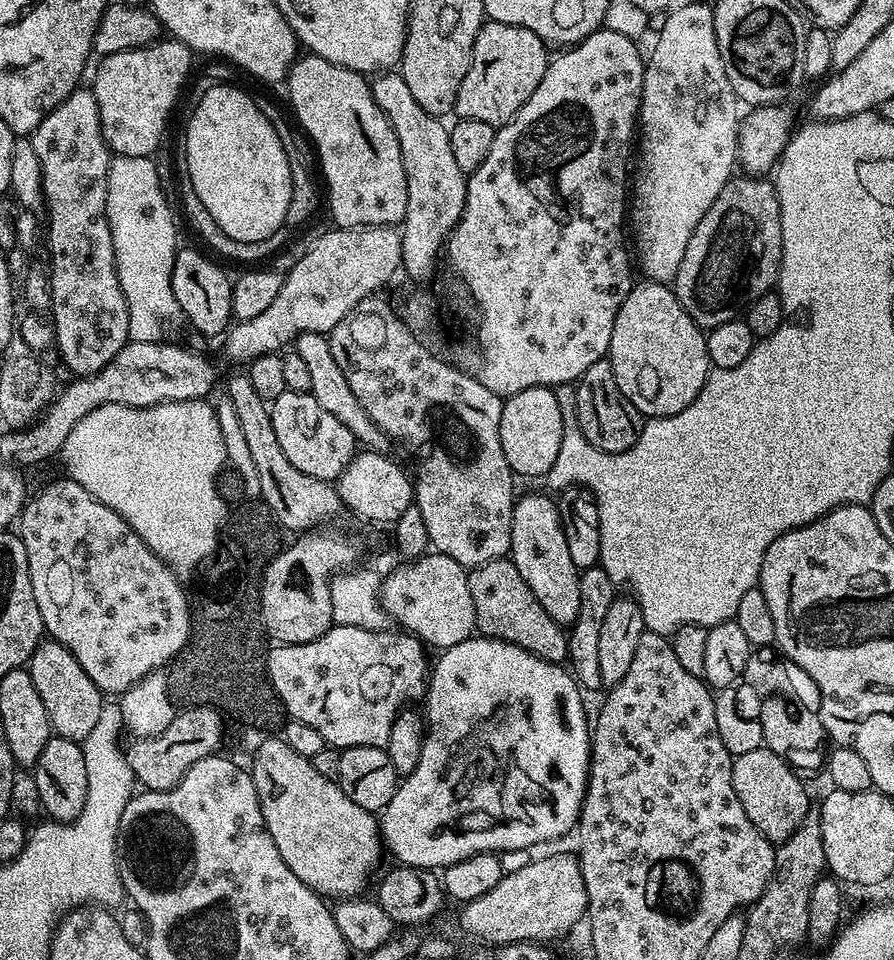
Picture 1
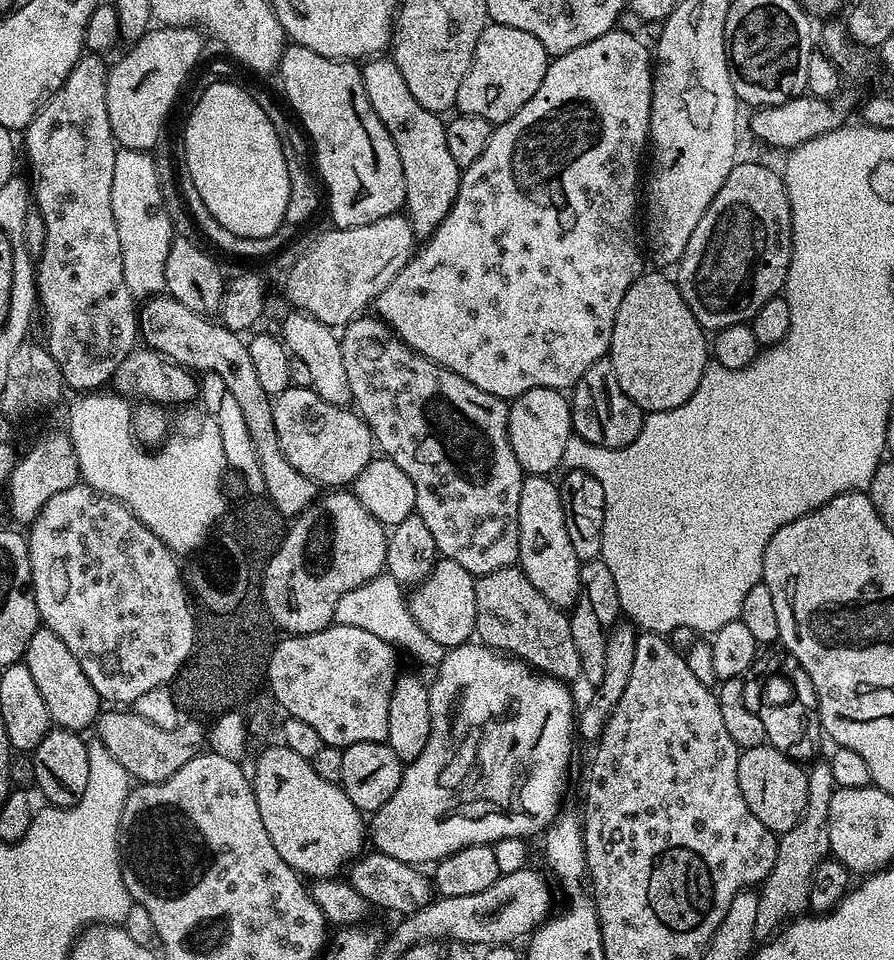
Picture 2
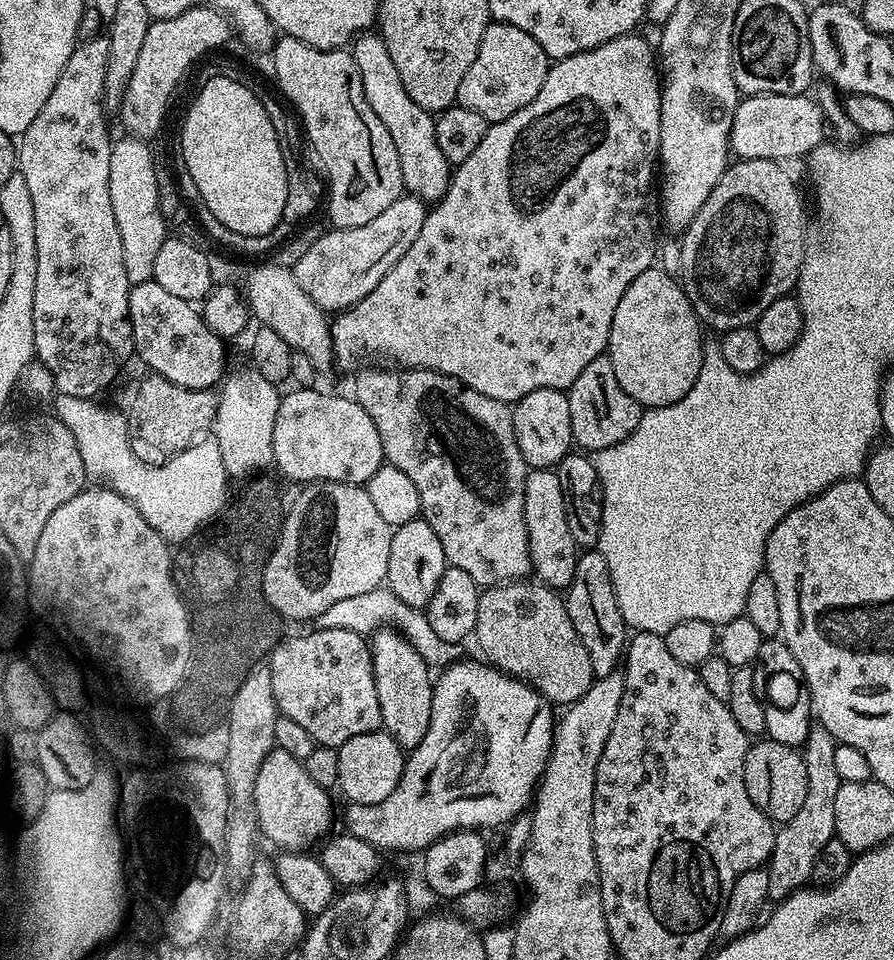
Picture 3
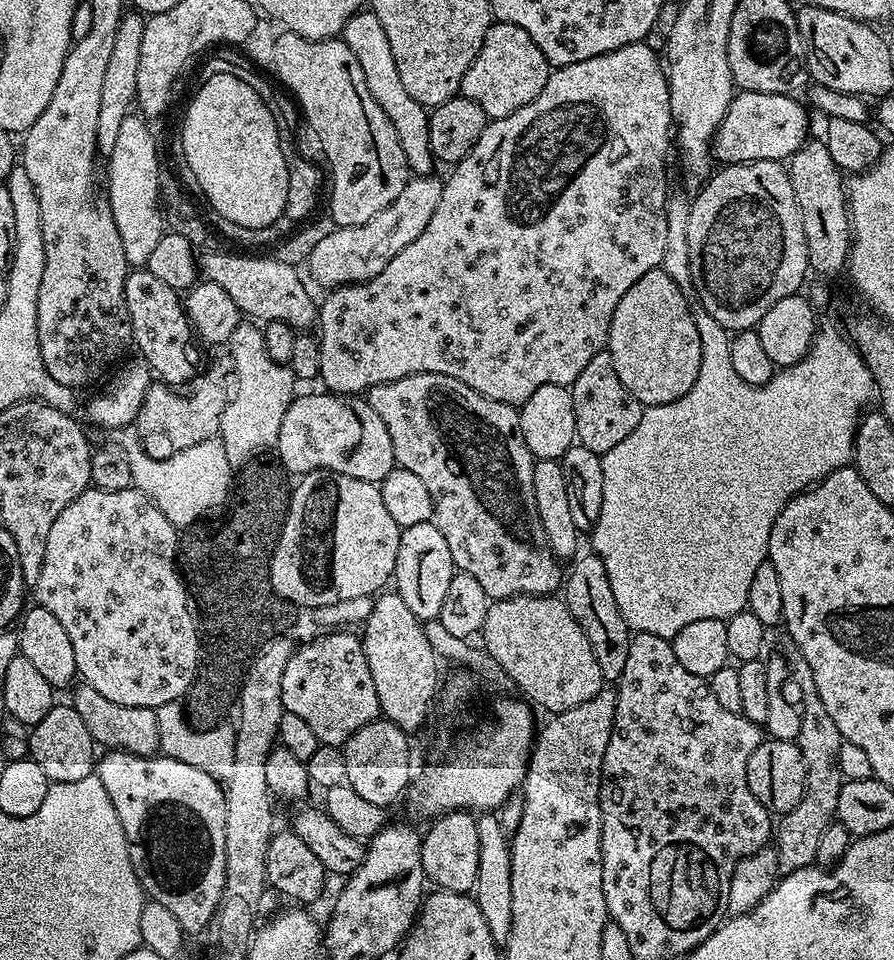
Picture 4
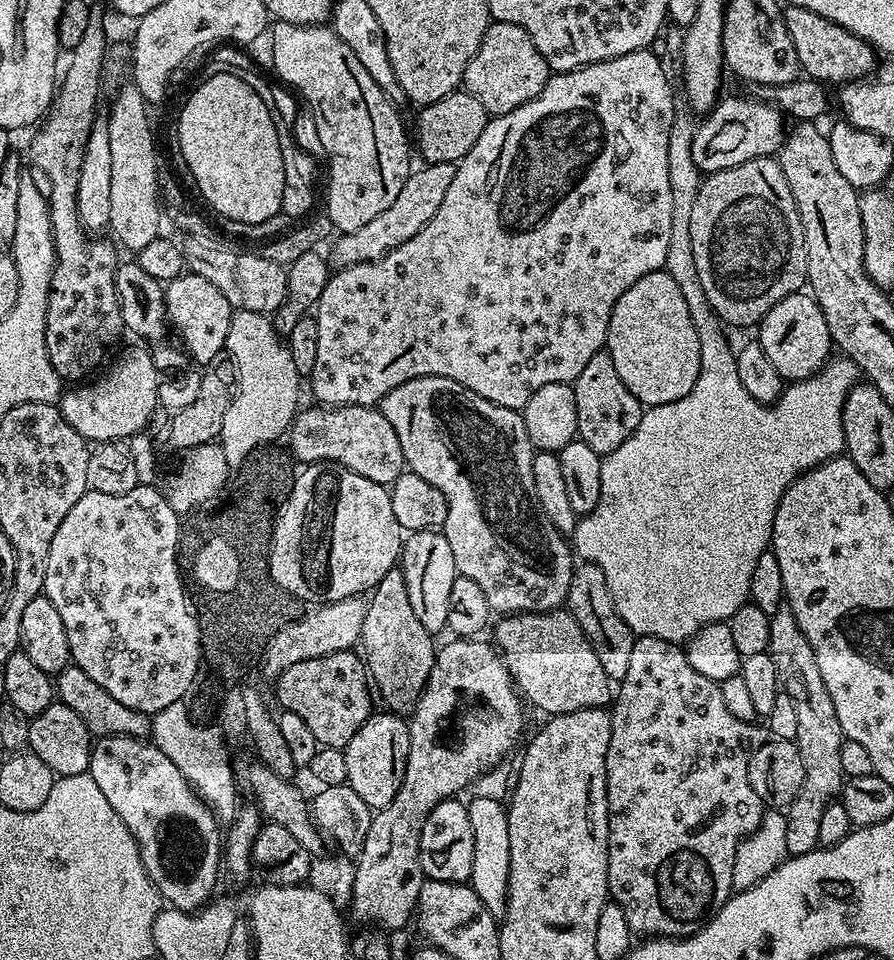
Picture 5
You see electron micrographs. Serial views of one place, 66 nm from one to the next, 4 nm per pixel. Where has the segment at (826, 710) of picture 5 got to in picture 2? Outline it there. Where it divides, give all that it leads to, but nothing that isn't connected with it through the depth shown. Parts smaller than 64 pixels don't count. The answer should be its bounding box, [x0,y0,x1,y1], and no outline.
[756,758,836,938]

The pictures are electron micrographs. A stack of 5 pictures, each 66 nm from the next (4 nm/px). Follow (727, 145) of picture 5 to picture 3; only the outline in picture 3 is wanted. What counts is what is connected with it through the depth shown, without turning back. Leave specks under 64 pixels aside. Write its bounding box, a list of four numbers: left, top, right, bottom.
[728,94,826,162]

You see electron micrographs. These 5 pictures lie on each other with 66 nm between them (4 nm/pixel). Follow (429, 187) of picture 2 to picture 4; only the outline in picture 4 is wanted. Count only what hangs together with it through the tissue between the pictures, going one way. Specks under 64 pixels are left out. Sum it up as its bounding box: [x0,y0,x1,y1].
[342,10,434,176]

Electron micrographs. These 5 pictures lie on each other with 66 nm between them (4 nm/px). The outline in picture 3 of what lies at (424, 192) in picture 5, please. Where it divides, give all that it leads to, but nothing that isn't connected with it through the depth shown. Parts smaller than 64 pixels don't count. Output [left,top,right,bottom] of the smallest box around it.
[294,194,429,314]

